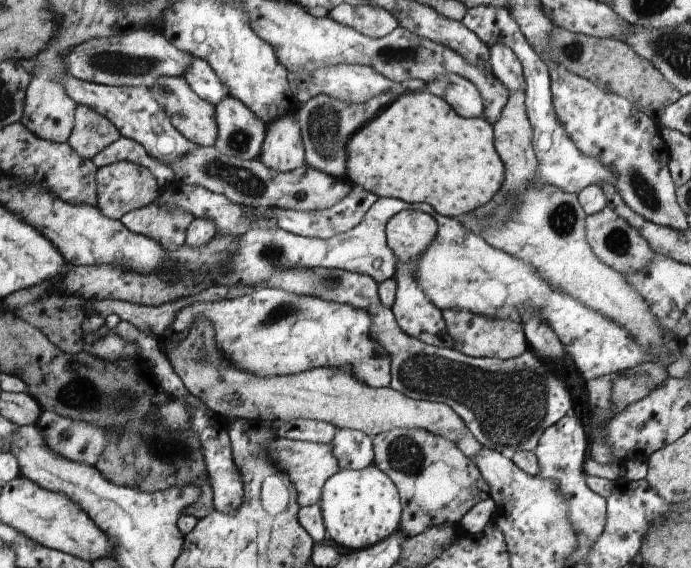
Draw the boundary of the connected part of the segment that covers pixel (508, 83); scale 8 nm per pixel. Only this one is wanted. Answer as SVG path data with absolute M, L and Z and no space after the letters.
M498 42L489 44L493 74L500 82L505 83L505 87L510 93L524 91L525 82L524 66L520 66L520 61L516 58L510 47Z

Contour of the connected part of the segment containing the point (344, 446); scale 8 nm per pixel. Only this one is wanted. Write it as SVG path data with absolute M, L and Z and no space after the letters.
M337 428L330 444L342 469L363 469L373 464L373 437L356 429Z

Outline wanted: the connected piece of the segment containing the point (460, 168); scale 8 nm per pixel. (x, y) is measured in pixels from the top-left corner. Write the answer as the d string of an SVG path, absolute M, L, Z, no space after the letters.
M430 92L402 93L394 102L390 103L390 106L386 107L386 110L378 113L372 121L367 122L357 133L354 133L349 138L346 179L354 186L360 184L366 191L373 192L379 197L394 197L410 204L429 203L438 214L448 218L456 218L460 214L472 213L474 209L485 205L496 196L504 184L505 163L497 150L495 138L496 134L494 134L493 125L483 116L472 118L463 117L454 110L454 107L449 102L446 102L446 99L433 95Z

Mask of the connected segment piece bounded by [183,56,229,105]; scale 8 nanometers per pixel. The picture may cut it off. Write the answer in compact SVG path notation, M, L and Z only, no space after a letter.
M194 56L185 68L183 77L189 82L191 89L211 104L218 104L229 95L228 87L220 82L209 62Z

